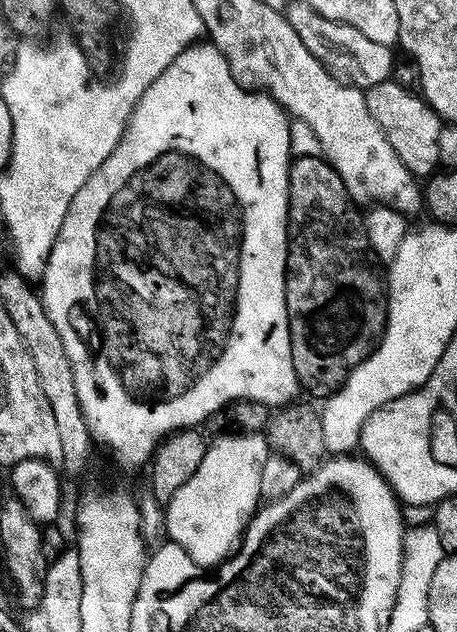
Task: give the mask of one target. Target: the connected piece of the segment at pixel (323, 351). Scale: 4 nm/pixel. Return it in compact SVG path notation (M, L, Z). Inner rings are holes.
M304 154L296 157L287 167L287 287L285 288L285 300L287 301L287 323L289 324L289 336L291 337L291 355L293 356L293 368L297 372L297 380L304 391L312 394L312 399L326 400L339 391L345 384L347 377L367 357L375 351L380 338L383 337L385 325L385 270L379 267L380 259L373 252L367 235L367 224L364 215L359 214L355 202L351 199L352 191L340 174L332 168L331 163L322 156Z

